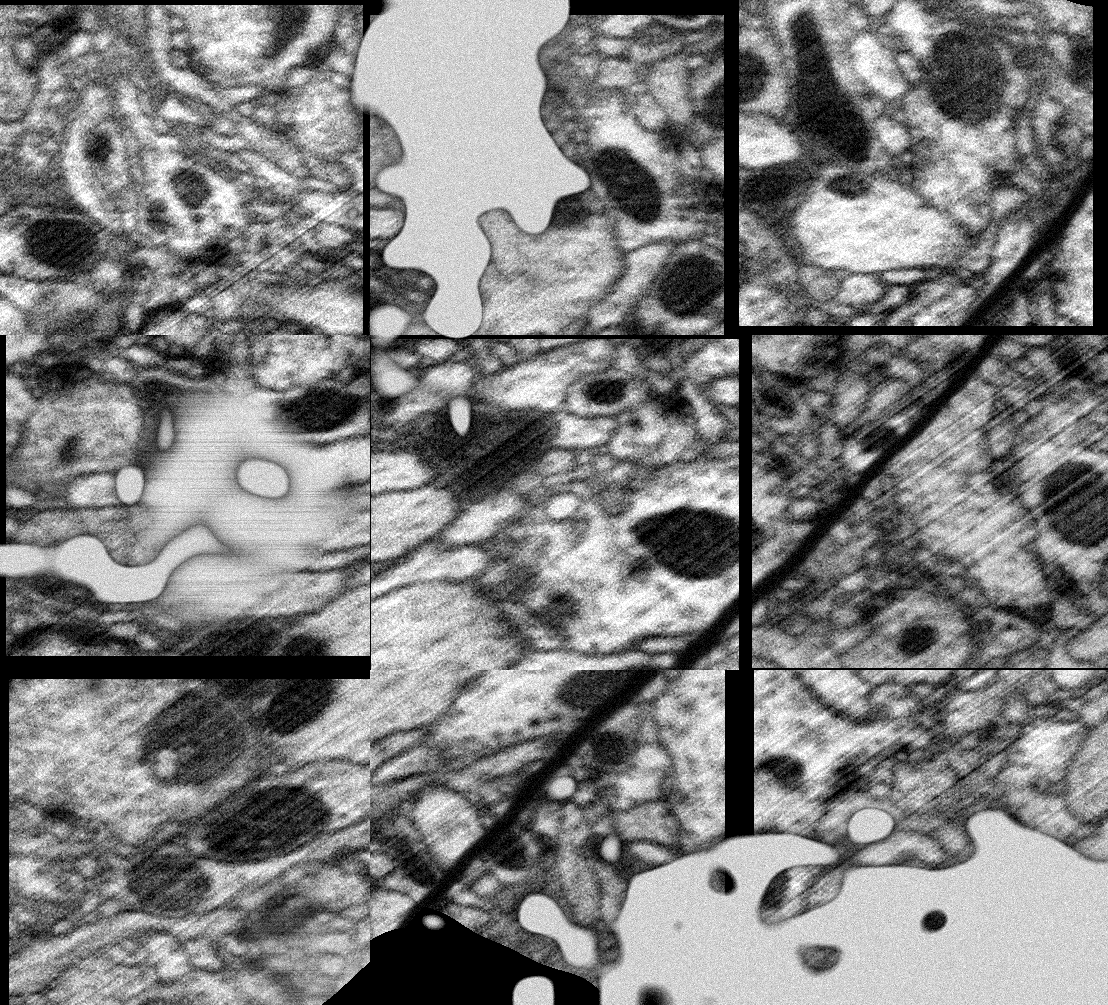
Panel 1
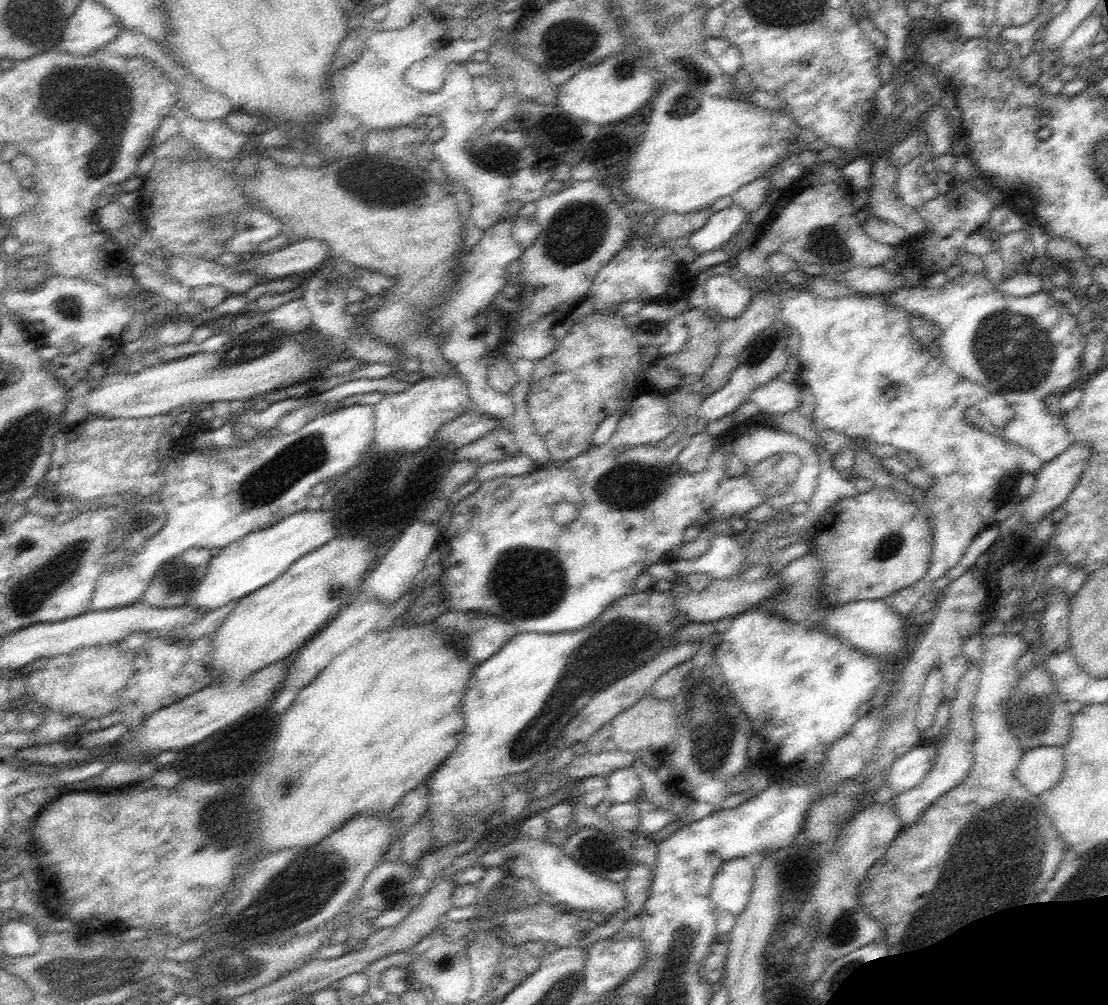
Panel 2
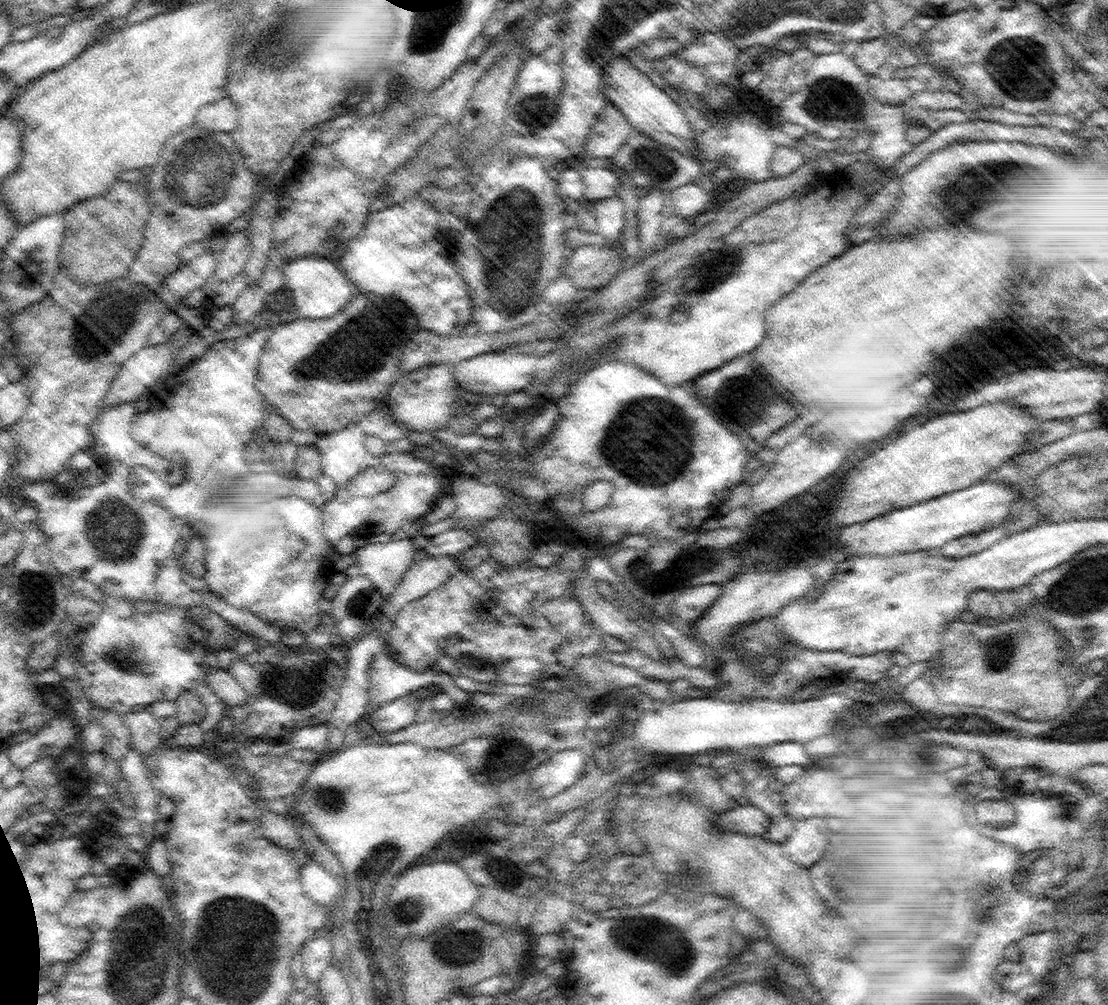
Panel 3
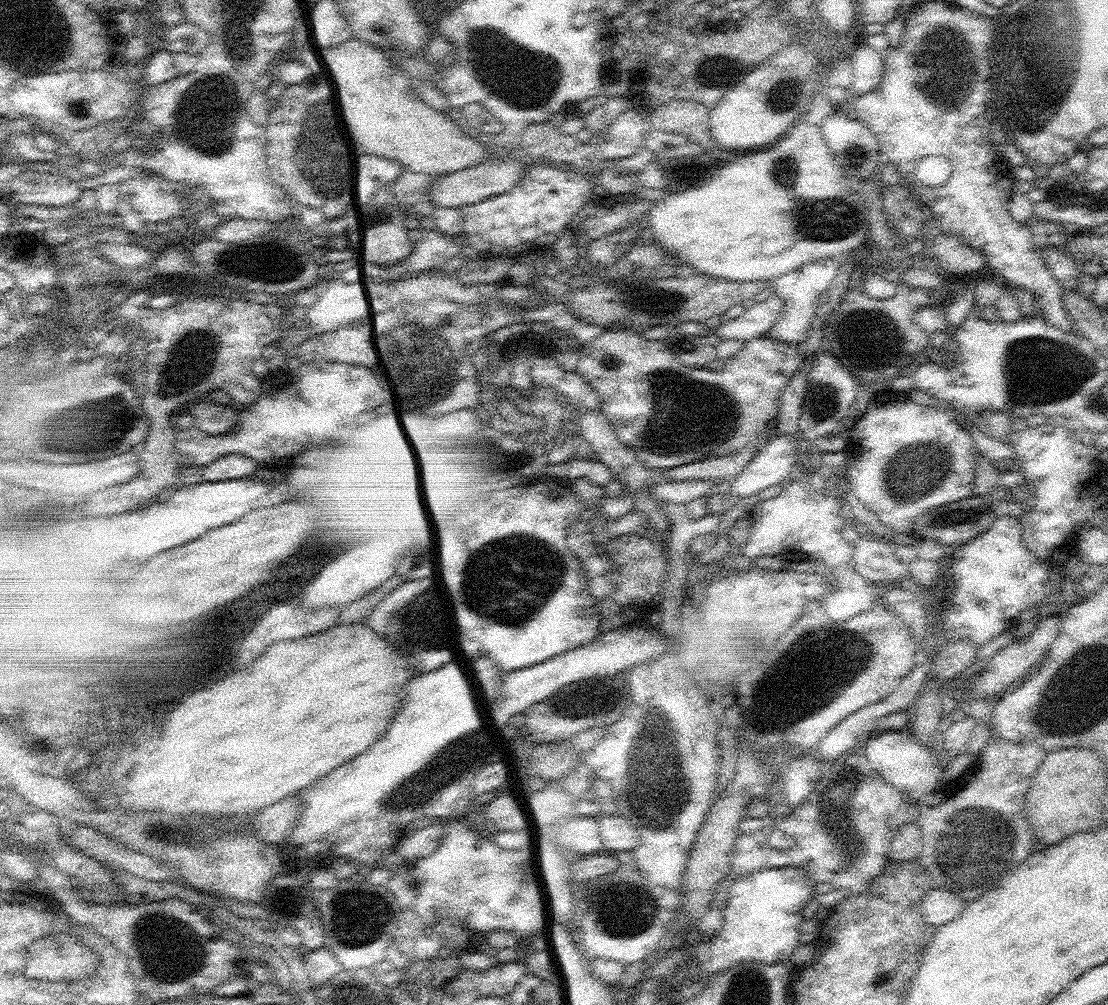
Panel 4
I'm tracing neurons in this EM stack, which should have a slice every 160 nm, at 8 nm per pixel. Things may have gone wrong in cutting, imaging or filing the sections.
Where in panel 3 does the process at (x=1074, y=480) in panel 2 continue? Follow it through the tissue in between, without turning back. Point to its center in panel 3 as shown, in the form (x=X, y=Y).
(x=150, y=363)

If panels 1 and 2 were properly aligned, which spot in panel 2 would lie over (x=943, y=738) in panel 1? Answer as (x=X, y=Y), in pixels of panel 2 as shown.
(x=951, y=626)

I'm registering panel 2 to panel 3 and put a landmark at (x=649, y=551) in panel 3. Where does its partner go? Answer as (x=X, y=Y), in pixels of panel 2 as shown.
(x=494, y=475)

